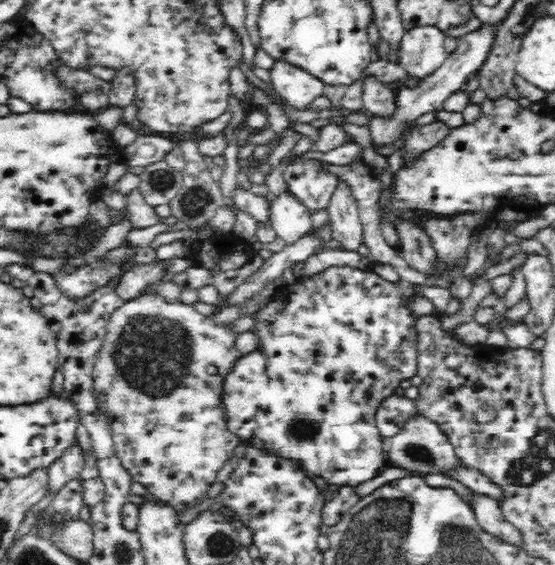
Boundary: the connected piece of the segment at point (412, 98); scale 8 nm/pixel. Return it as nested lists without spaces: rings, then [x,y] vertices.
[[[482,22],[478,28],[462,34],[457,38],[456,49],[446,55],[437,70],[434,70],[430,76],[422,78],[418,86],[396,91],[393,109],[386,116],[370,117],[369,127],[373,144],[393,143],[416,118],[420,118],[426,112],[442,110],[442,102],[452,93],[460,91],[469,79],[478,74],[481,66],[486,62],[486,58],[494,48],[497,25],[492,22]]]

